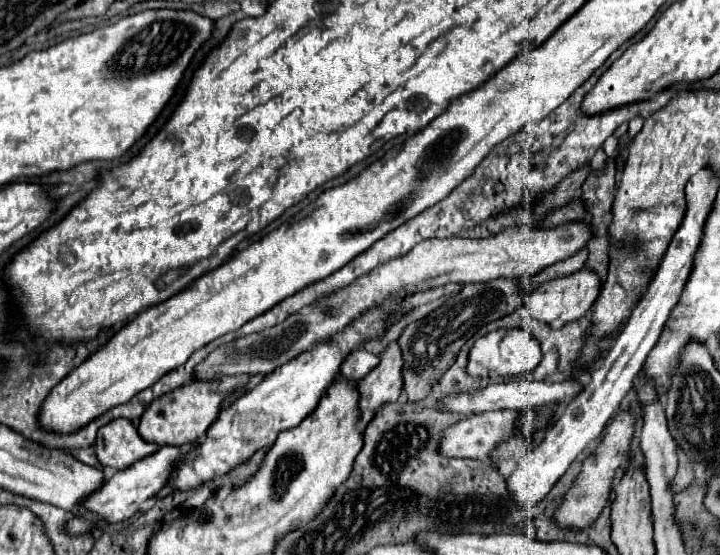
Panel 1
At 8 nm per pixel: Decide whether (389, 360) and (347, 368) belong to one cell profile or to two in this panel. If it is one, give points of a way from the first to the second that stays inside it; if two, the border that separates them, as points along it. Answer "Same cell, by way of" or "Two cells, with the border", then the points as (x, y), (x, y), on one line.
Two cells, with the border (356, 383), (364, 379), (370, 371), (374, 370), (374, 367), (380, 362), (379, 356)

